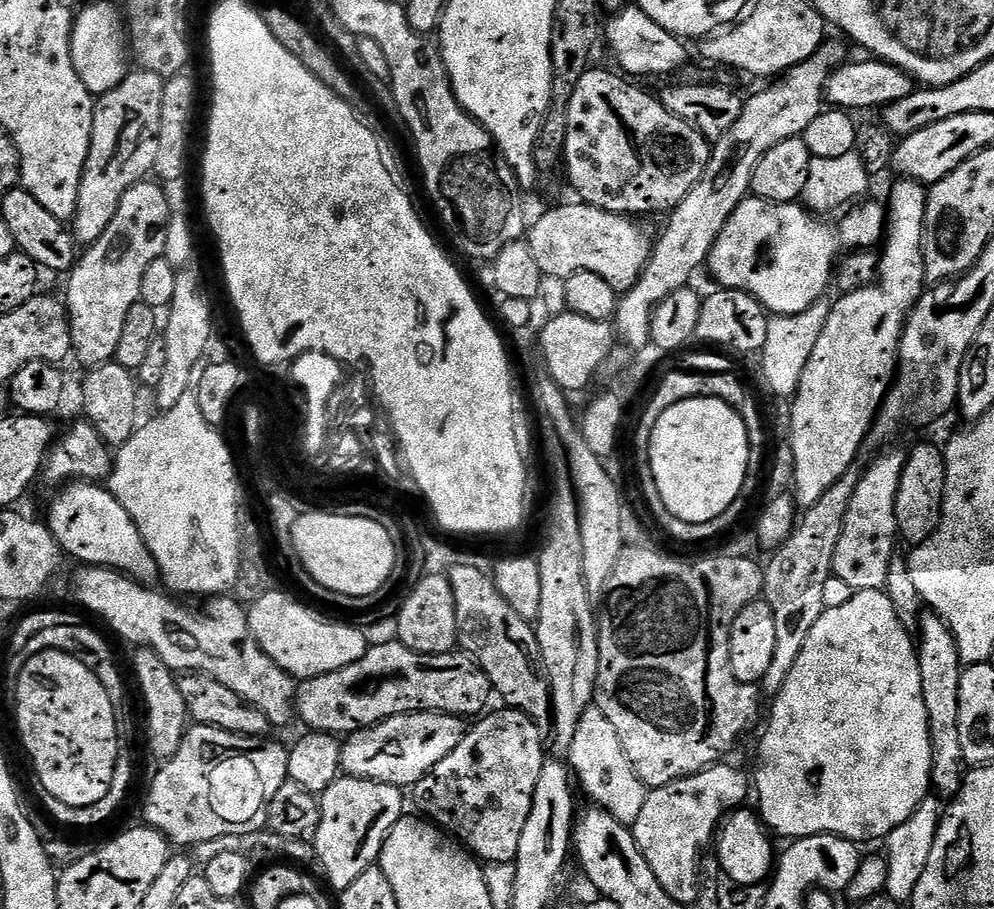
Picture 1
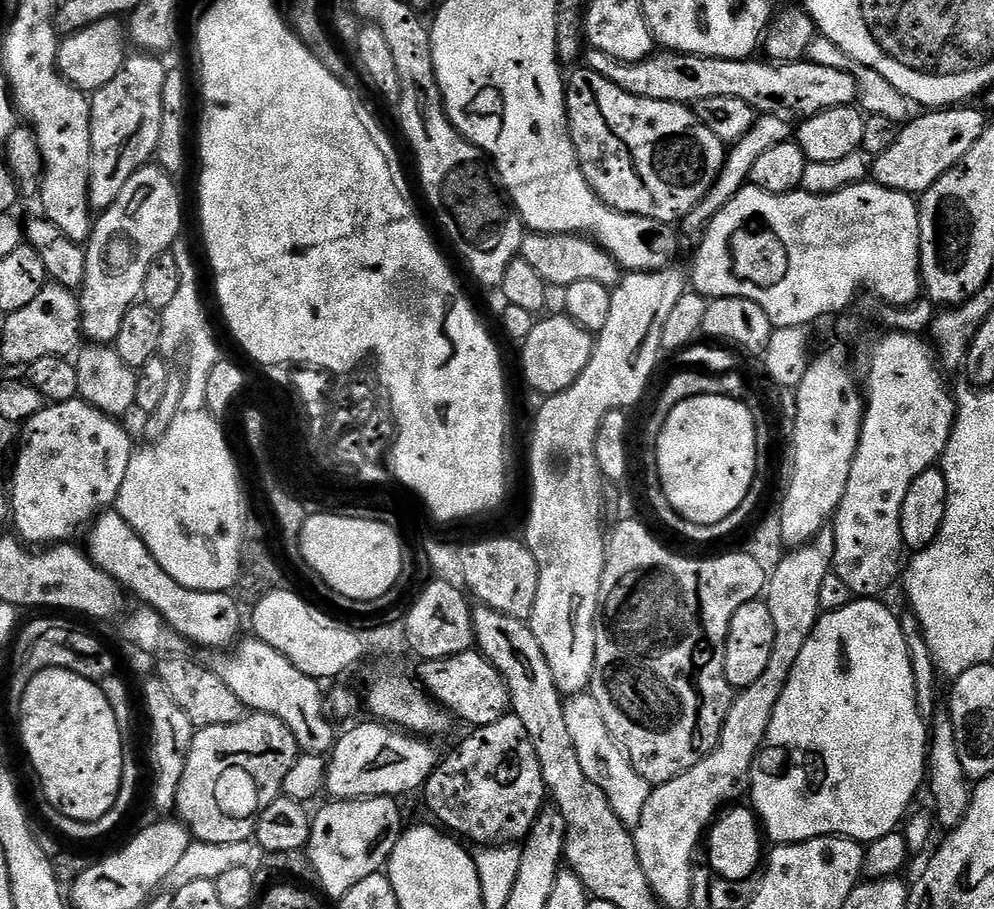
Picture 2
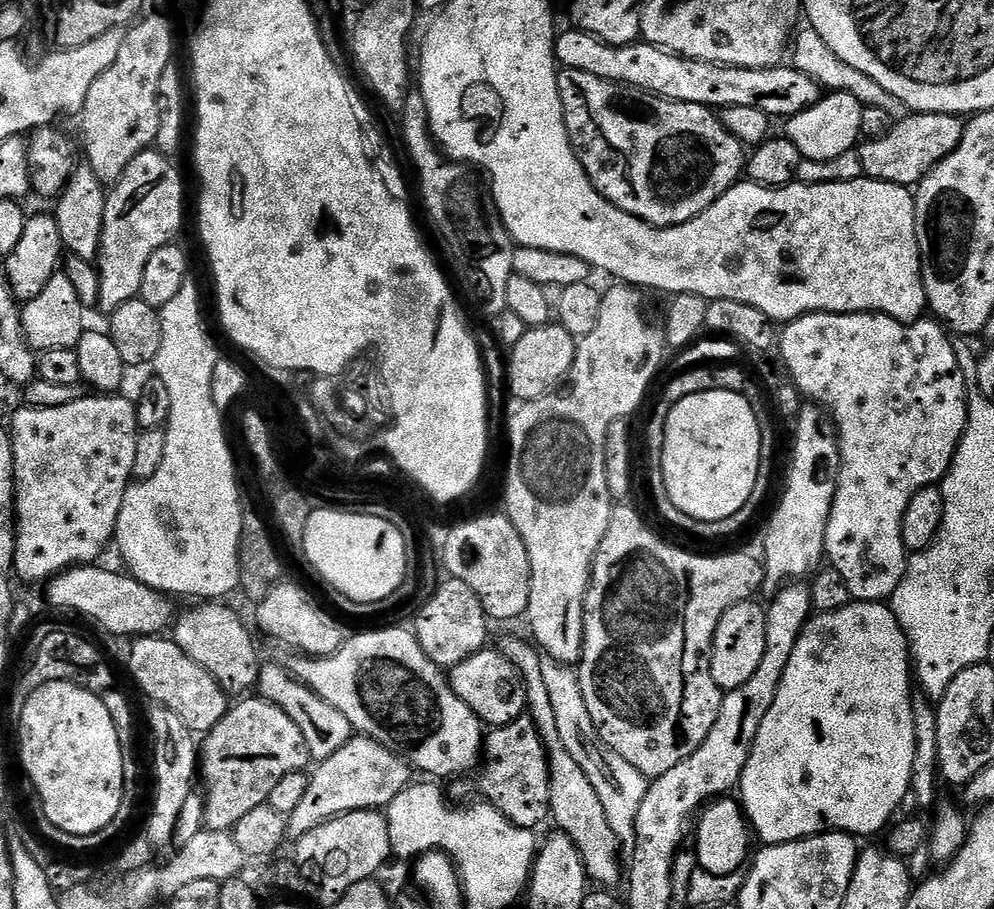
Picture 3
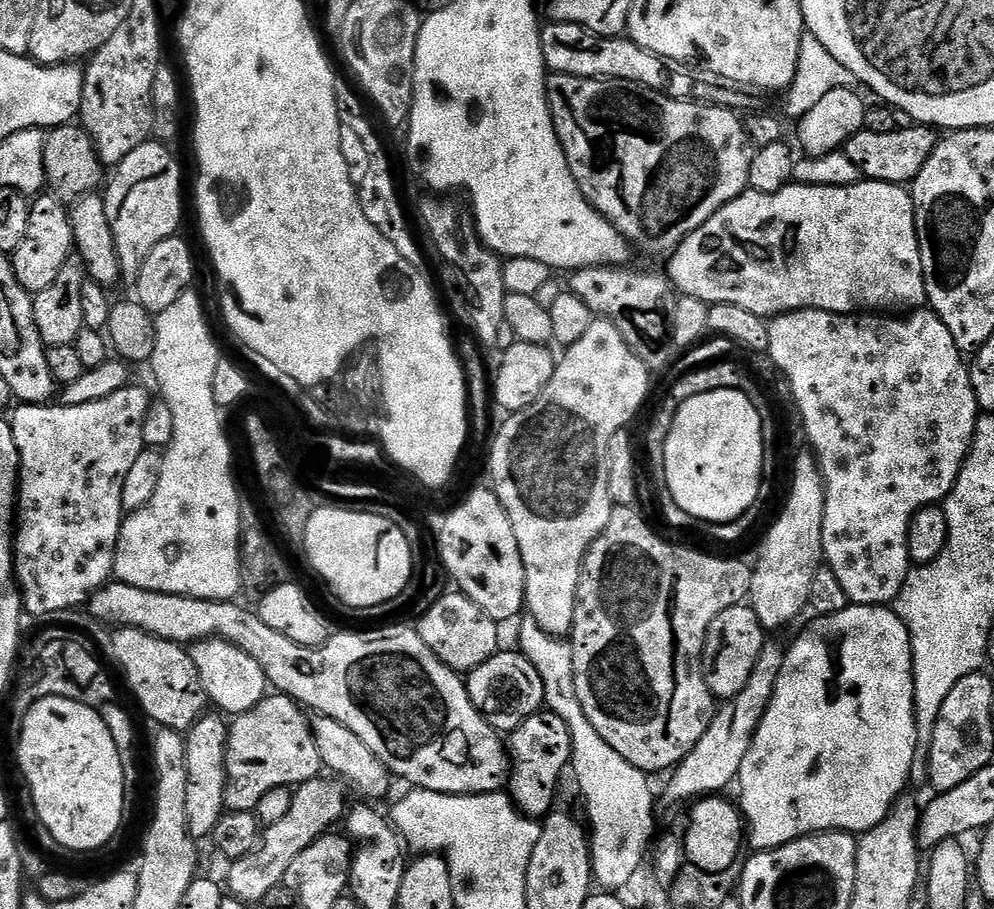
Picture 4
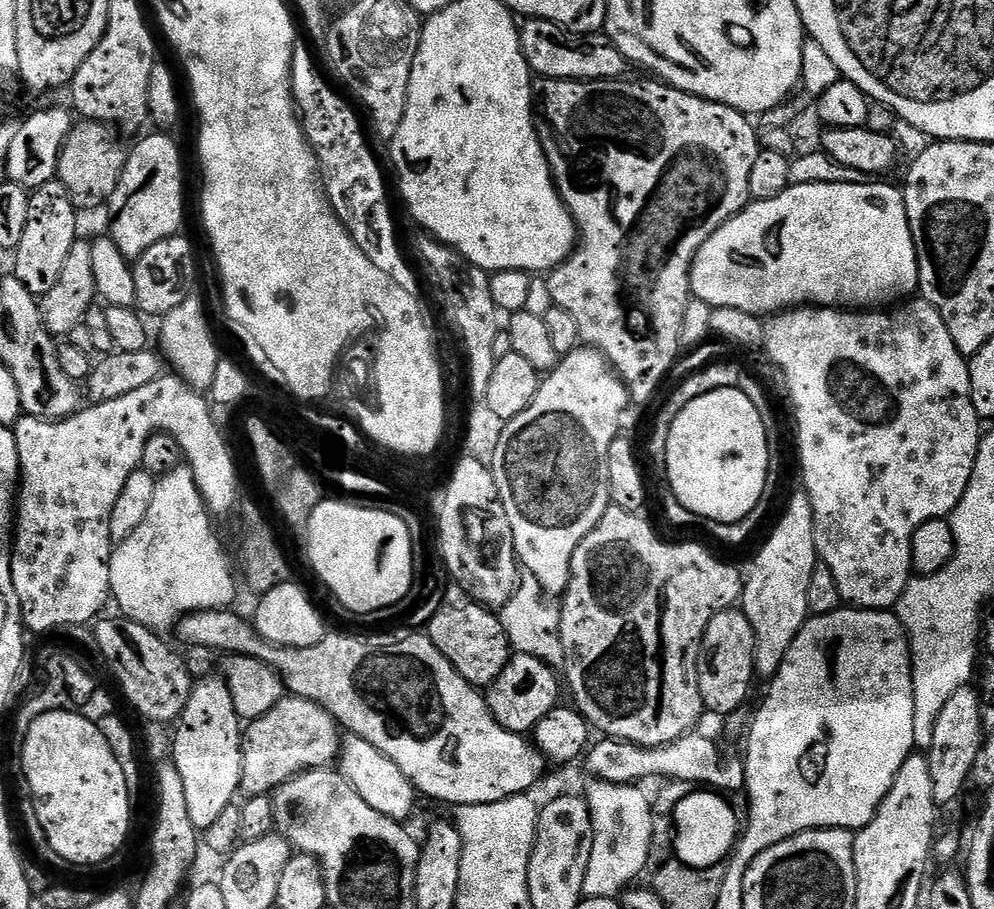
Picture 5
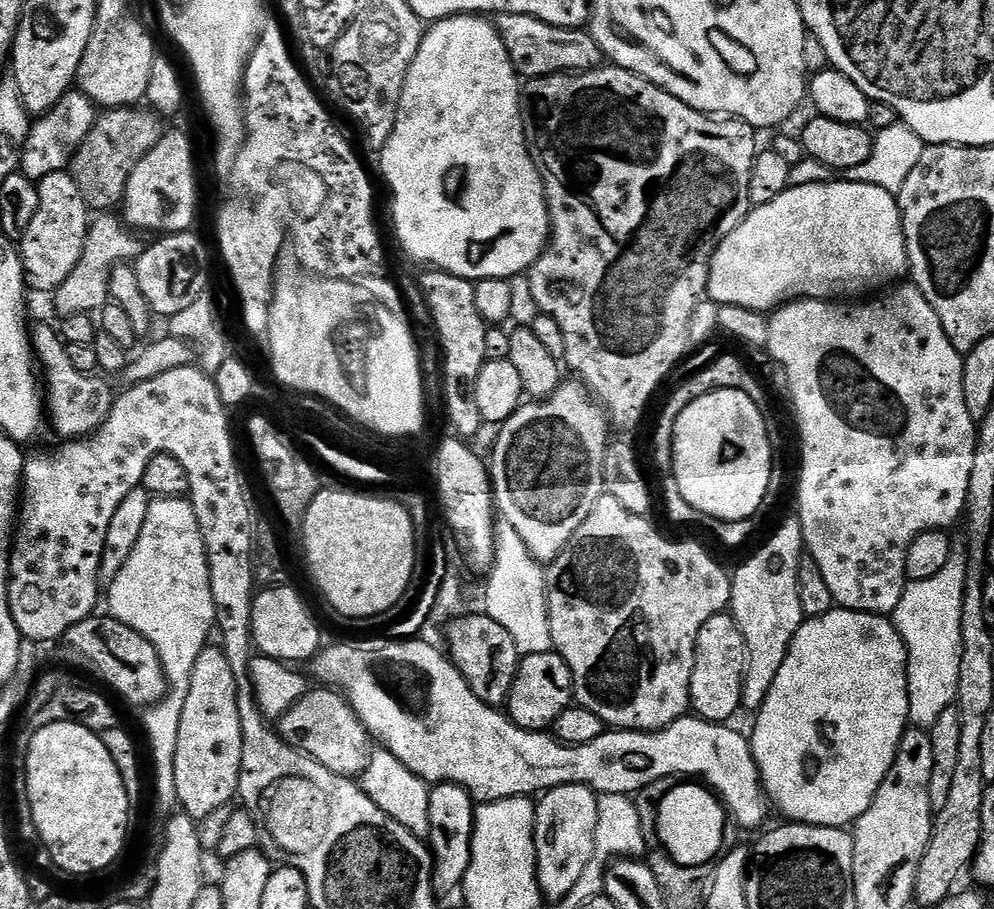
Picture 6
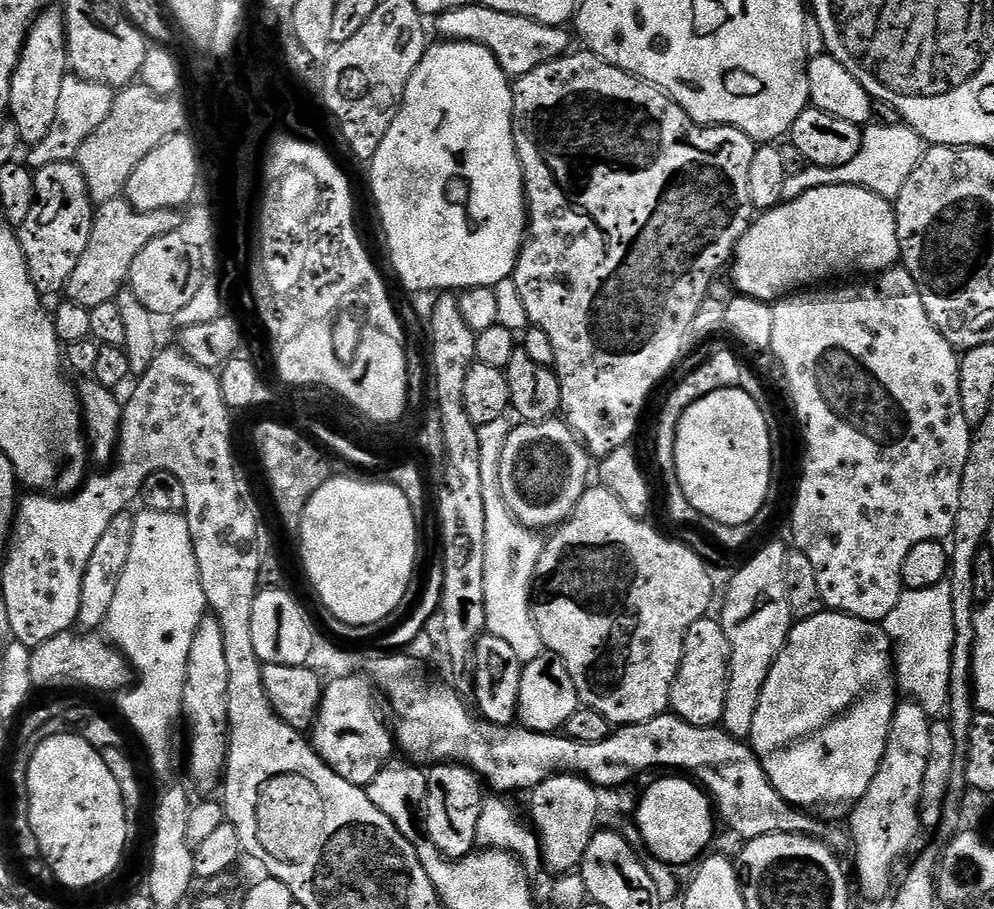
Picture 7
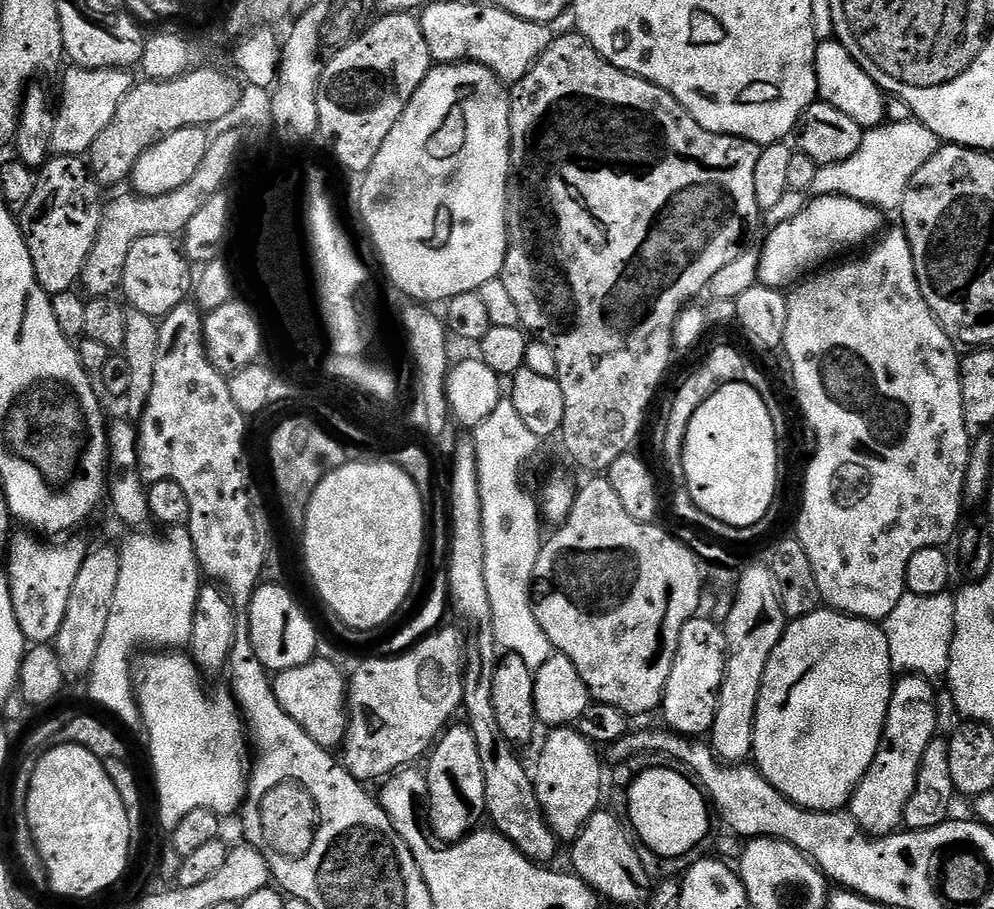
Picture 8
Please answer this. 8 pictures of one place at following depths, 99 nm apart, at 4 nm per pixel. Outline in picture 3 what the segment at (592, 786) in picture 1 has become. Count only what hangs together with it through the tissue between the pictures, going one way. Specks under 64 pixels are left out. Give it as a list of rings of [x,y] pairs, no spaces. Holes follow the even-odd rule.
[[[545,659],[542,666],[542,678],[546,681],[546,690],[550,690],[550,703],[554,706],[554,719],[558,722],[558,734],[562,734],[566,750],[574,754],[574,762],[582,766],[590,786],[598,790],[602,798],[602,807],[606,809],[606,818],[610,818],[610,830],[620,839],[621,845],[631,846],[636,842],[636,819],[642,806],[642,800],[648,793],[649,777],[643,776],[626,758],[614,754],[606,742],[596,733],[594,718],[582,698],[580,677],[575,667],[557,664],[554,660]]]

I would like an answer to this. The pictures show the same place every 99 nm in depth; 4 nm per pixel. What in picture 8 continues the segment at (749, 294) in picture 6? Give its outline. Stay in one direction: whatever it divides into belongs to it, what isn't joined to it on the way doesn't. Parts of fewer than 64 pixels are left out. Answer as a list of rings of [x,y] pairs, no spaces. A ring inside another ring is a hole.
[[[818,196],[809,199],[797,216],[782,222],[767,233],[769,236],[764,240],[764,248],[759,249],[759,283],[765,284],[767,288],[781,290],[795,285],[805,279],[817,266],[835,261],[837,259],[835,256],[844,247],[856,248],[859,244],[867,245],[875,241],[885,227],[883,219],[885,220],[885,217],[879,208],[870,208],[854,198]]]

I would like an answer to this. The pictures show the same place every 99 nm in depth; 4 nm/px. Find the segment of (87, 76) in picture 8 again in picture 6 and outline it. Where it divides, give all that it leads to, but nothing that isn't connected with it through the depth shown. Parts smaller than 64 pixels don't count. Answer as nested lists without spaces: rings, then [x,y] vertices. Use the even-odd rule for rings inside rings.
[[[69,90],[49,112],[43,113],[33,123],[22,150],[19,171],[37,182],[46,178],[46,174],[65,171],[71,165],[78,146],[82,146],[86,134],[90,134],[97,115],[97,105],[89,96],[79,90]]]

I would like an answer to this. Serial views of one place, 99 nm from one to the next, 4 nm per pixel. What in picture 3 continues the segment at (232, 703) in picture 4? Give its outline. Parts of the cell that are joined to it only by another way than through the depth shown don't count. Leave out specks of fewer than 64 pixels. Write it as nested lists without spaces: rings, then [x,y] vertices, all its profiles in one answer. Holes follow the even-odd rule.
[[[204,602],[196,606],[200,608],[190,609],[181,620],[179,617],[175,621],[174,639],[178,647],[190,654],[190,658],[194,658],[202,670],[210,673],[225,692],[235,694],[257,687],[262,659],[256,653],[256,644],[247,626],[240,621],[239,614],[224,604],[227,603]]]

